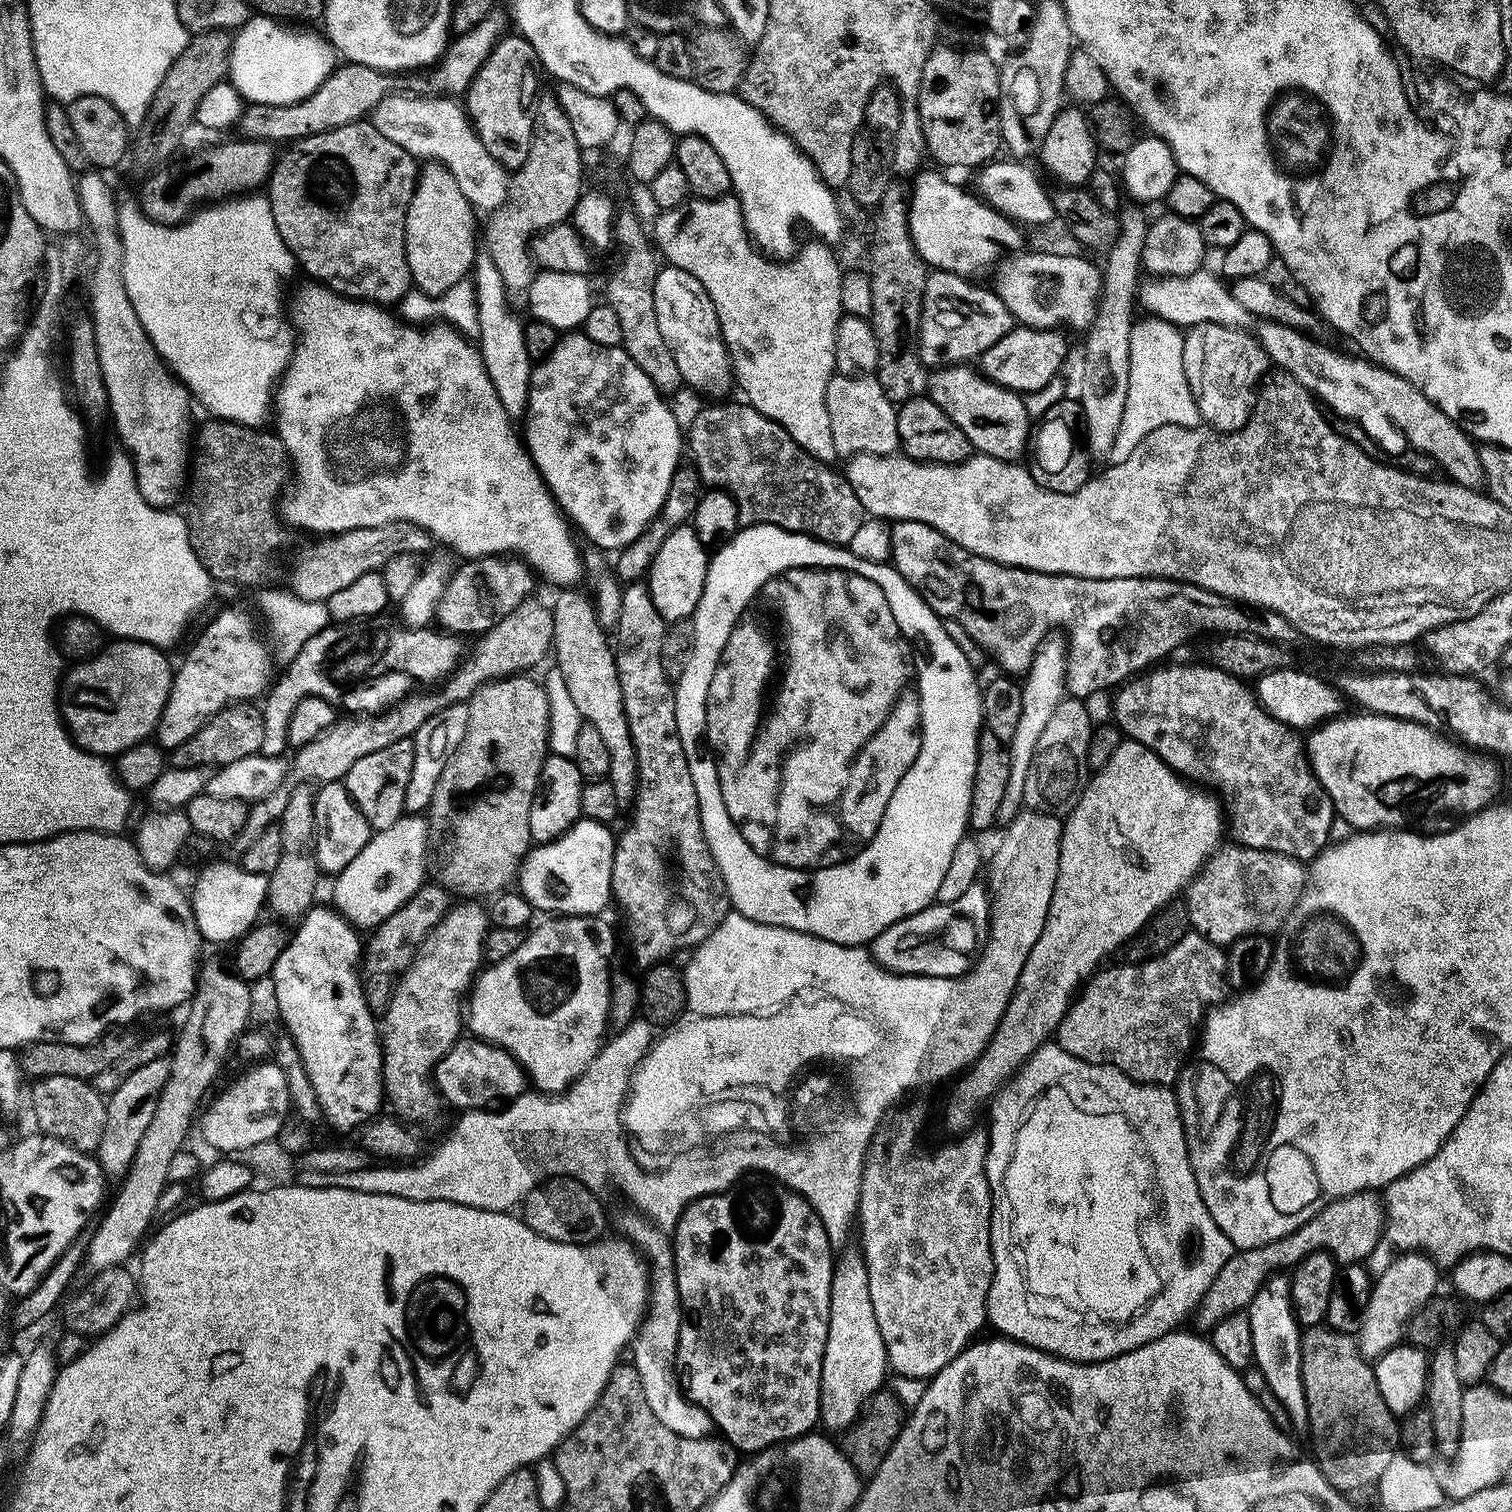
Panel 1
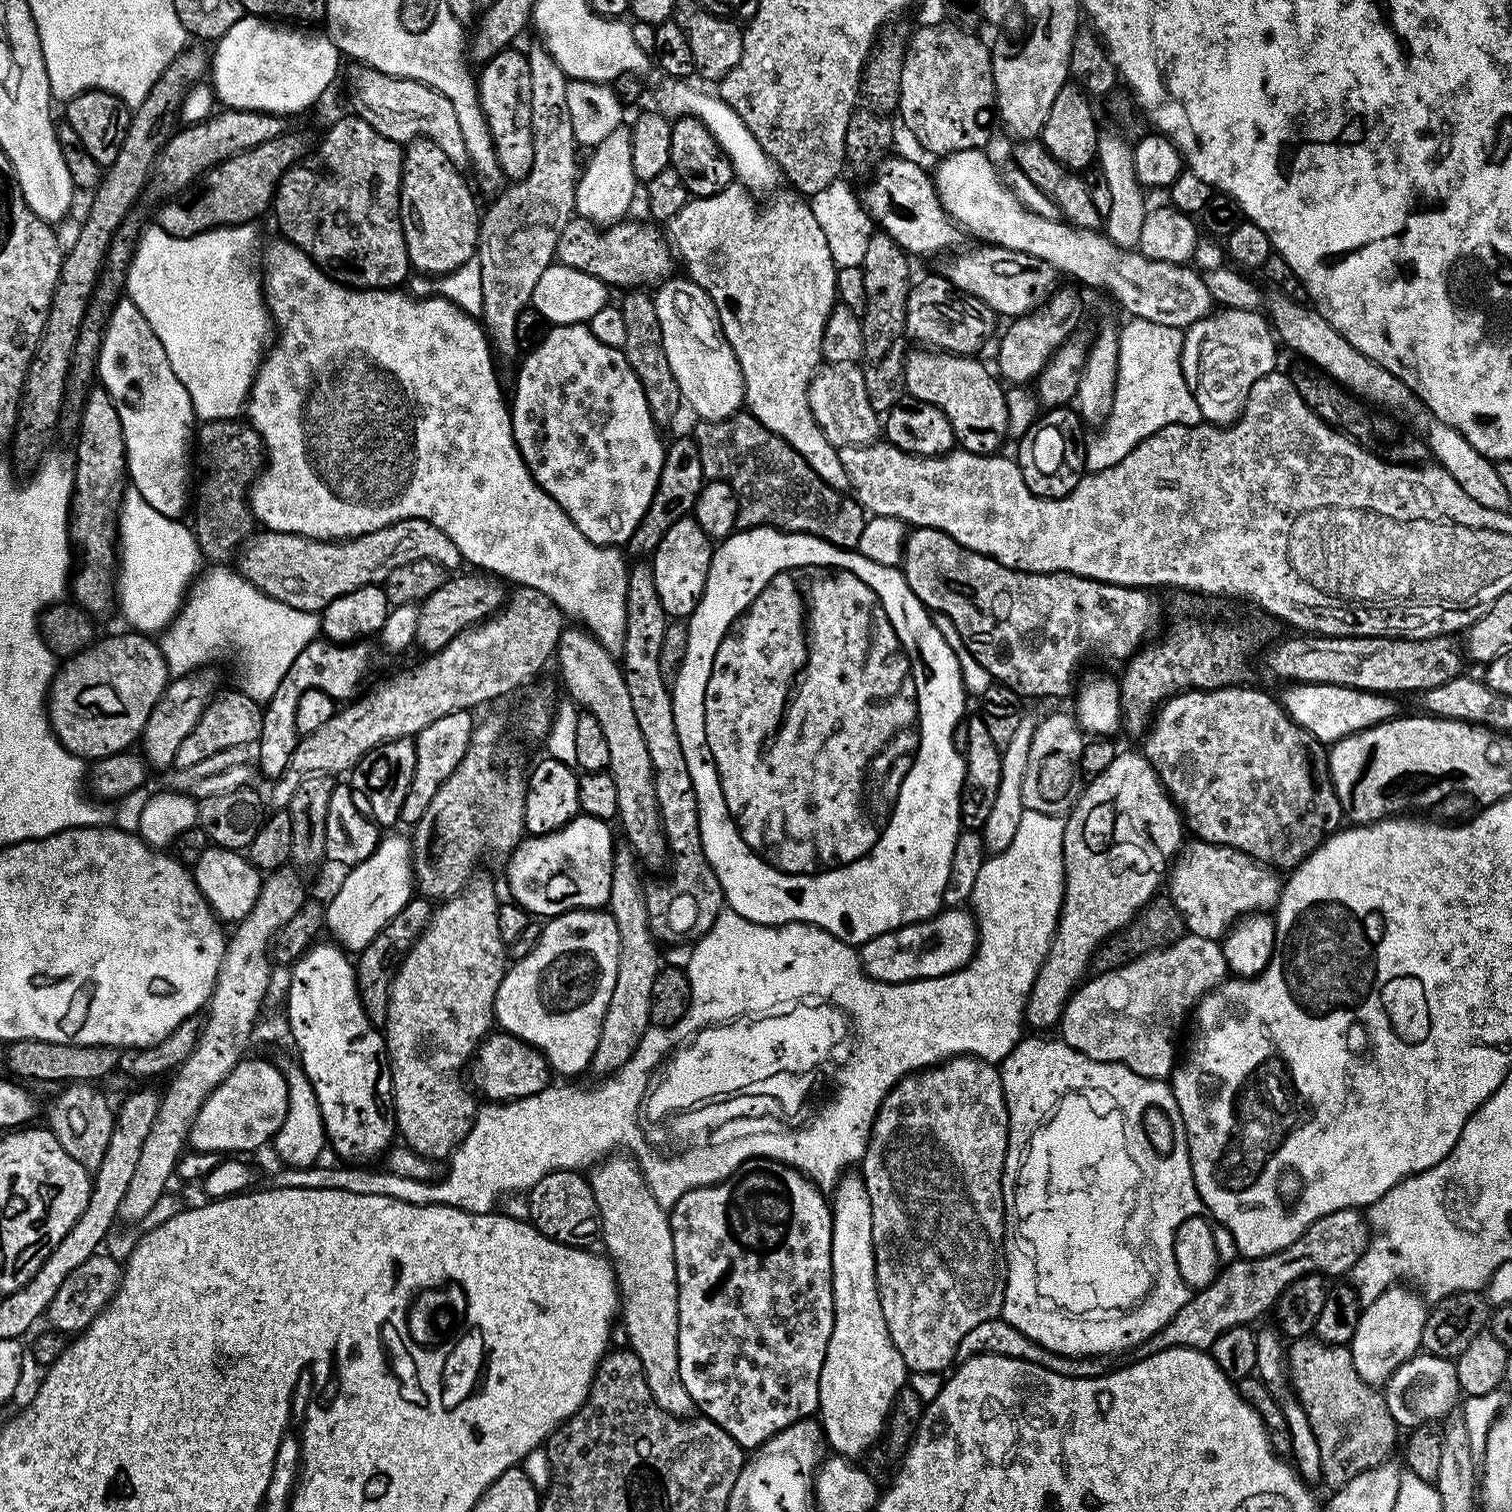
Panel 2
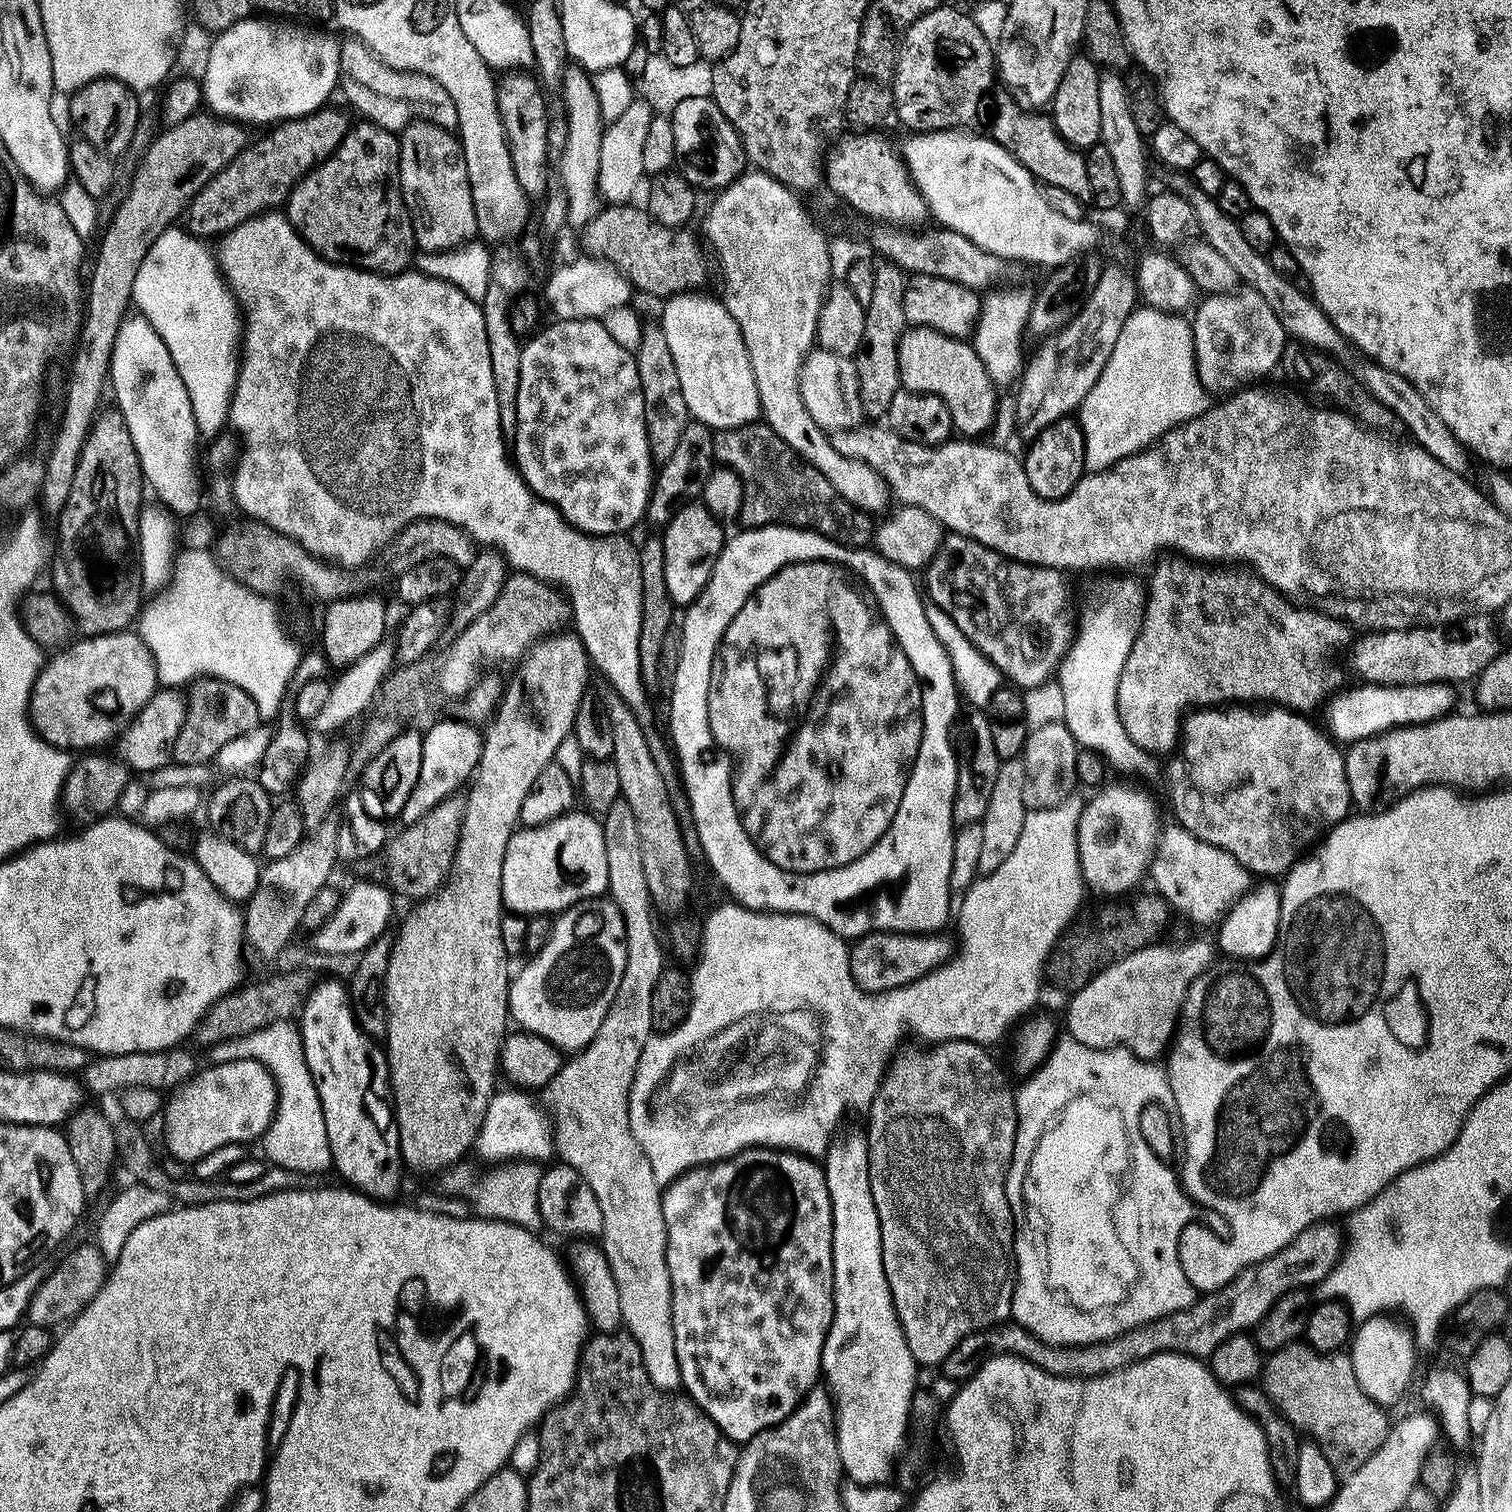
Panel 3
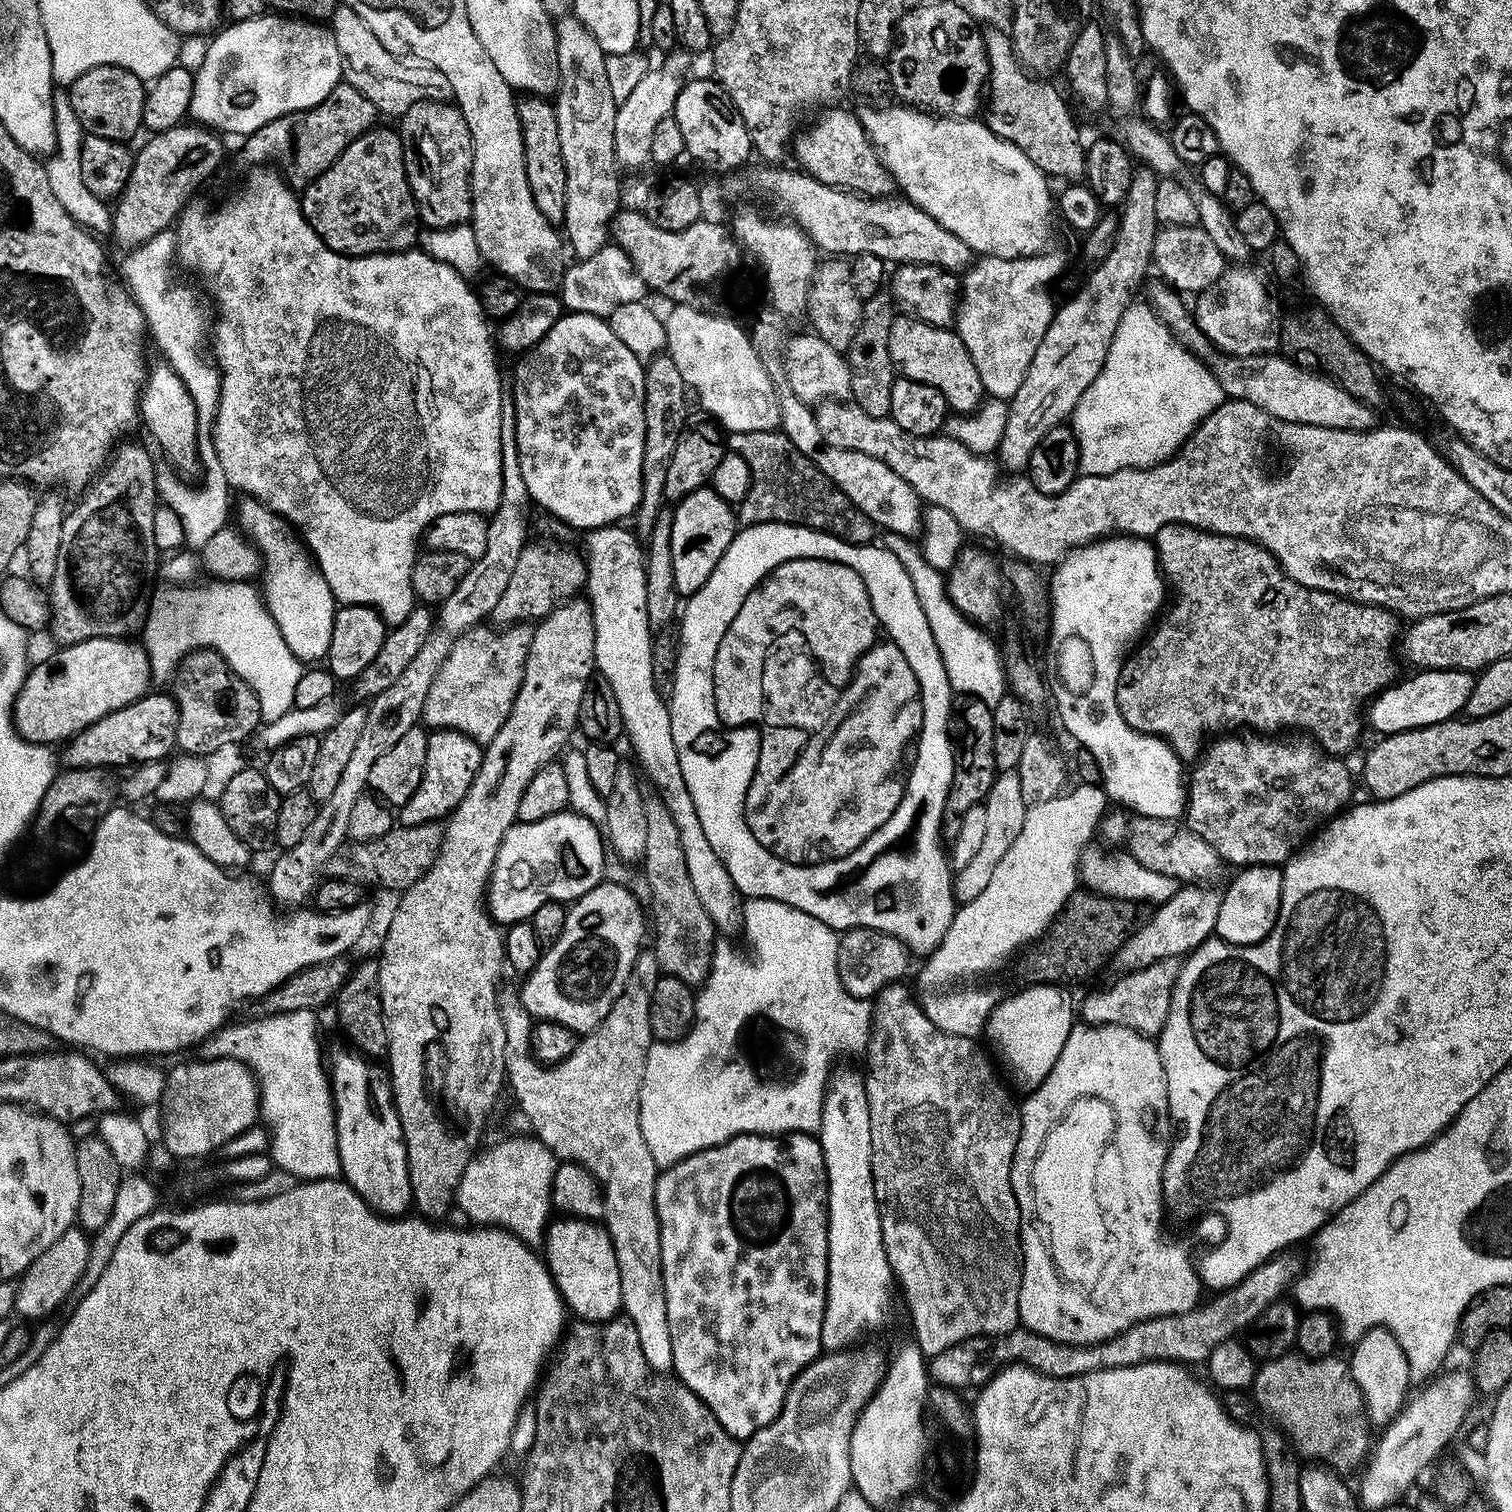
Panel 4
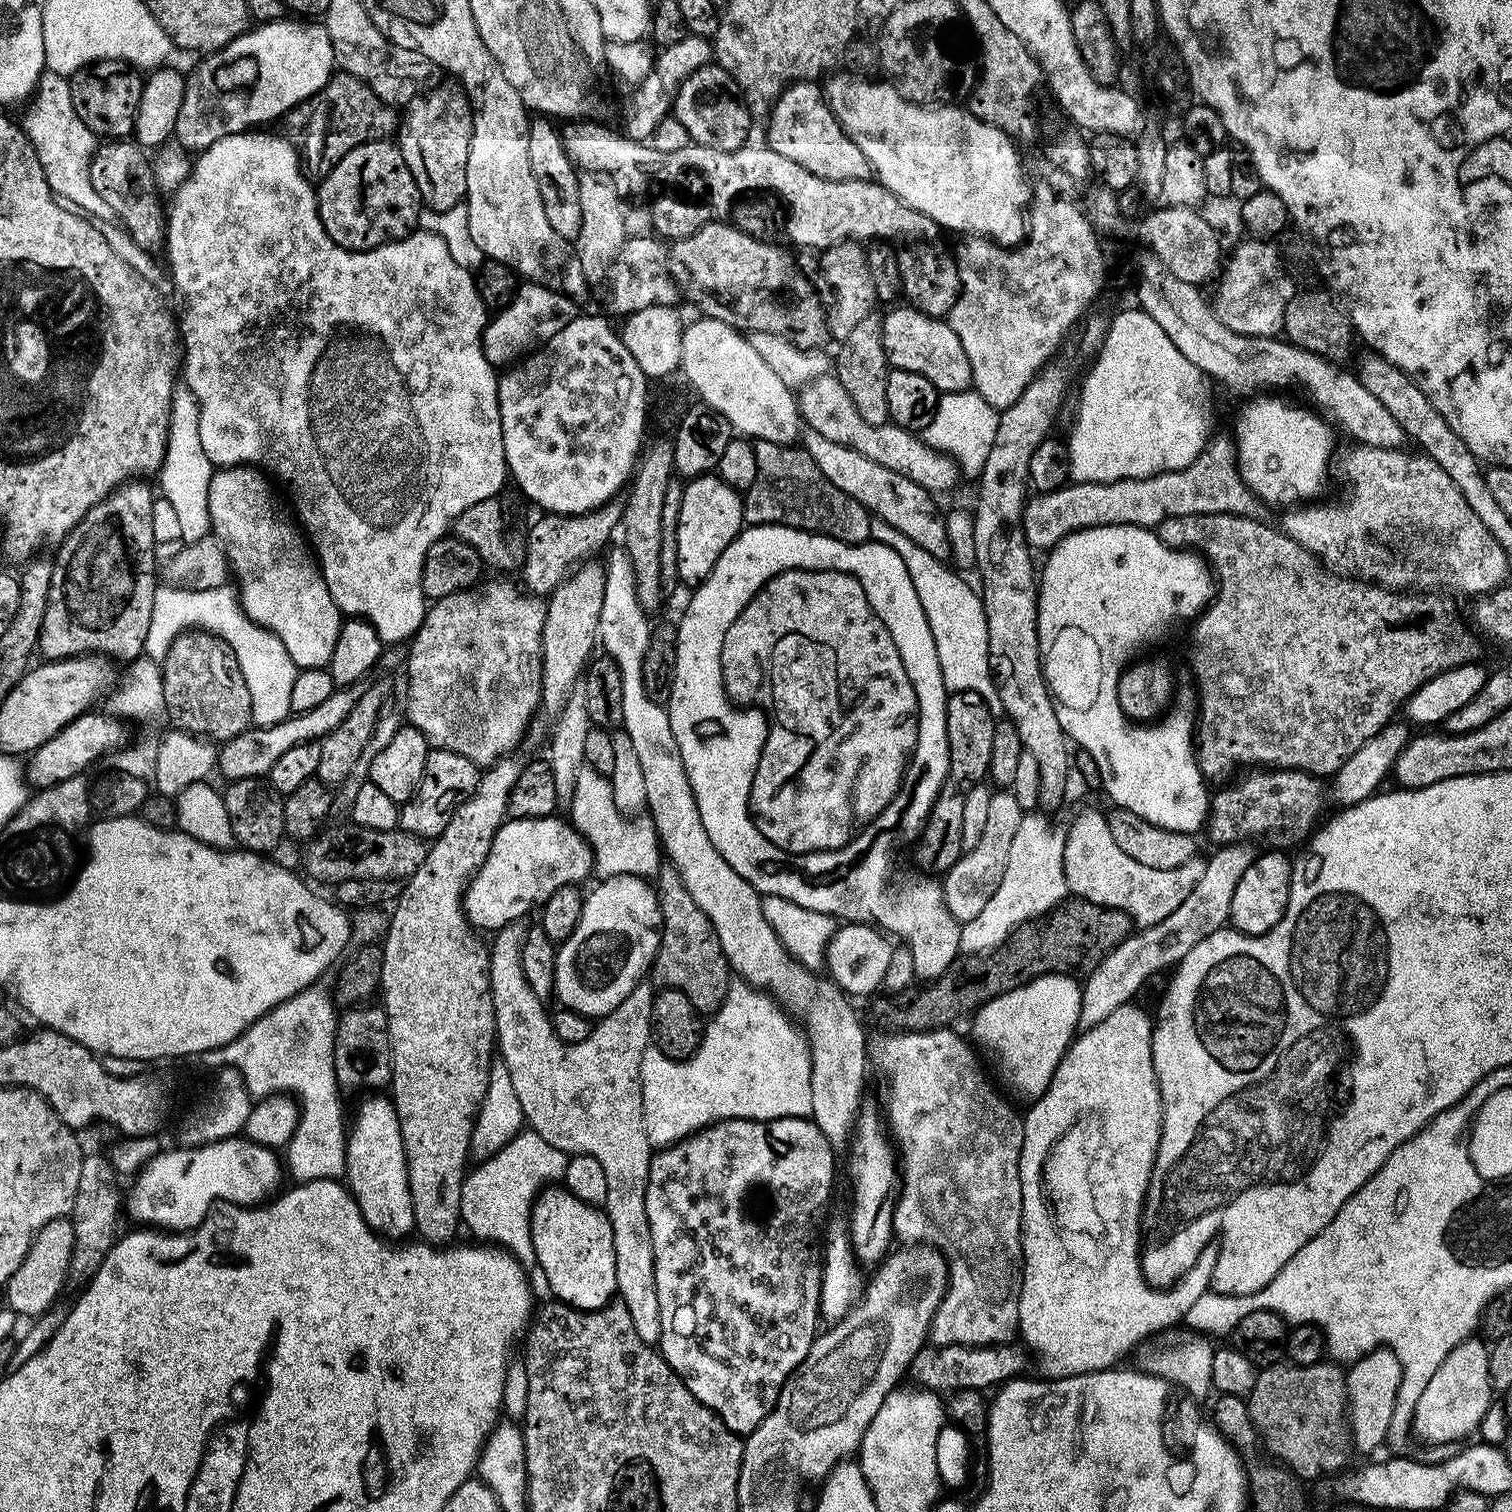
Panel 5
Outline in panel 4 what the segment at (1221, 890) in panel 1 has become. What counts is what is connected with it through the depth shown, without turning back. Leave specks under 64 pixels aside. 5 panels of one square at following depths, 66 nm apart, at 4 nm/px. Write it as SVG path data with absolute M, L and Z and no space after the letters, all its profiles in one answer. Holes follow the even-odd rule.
M1136 816L1128 825L1126 852L1133 856L1146 870L1173 876L1177 881L1196 886L1201 882L1212 882L1220 872L1222 861L1210 842L1198 838L1187 826L1171 820L1155 820L1149 816Z

